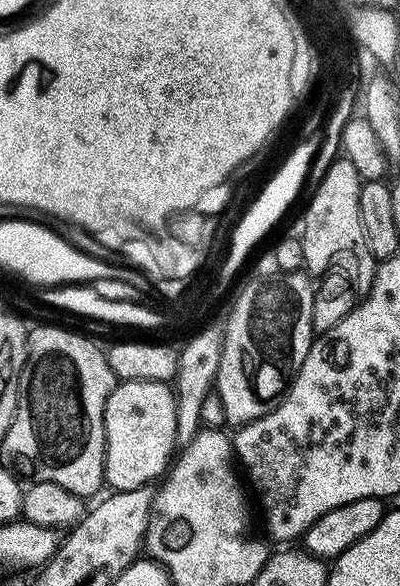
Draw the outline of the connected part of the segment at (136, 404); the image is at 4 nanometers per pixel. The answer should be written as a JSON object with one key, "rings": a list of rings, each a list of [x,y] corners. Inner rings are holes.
{"rings":[[[118,381],[107,400],[105,425],[105,481],[110,491],[134,490],[156,483],[175,458],[174,391],[164,382]]]}

